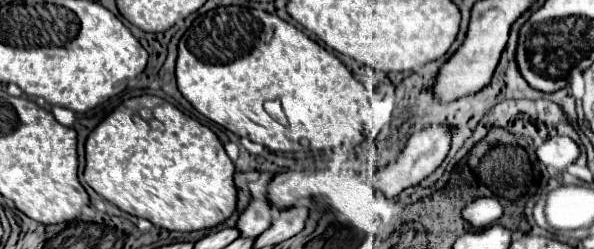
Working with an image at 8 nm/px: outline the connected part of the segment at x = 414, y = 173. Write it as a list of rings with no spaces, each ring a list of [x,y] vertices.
[[[430,125],[430,127],[422,129],[422,131],[416,131],[408,139],[402,155],[374,177],[374,187],[380,189],[386,197],[394,197],[402,189],[418,185],[444,161],[444,157],[448,155],[448,149],[450,149],[450,133],[448,133],[446,125]]]

